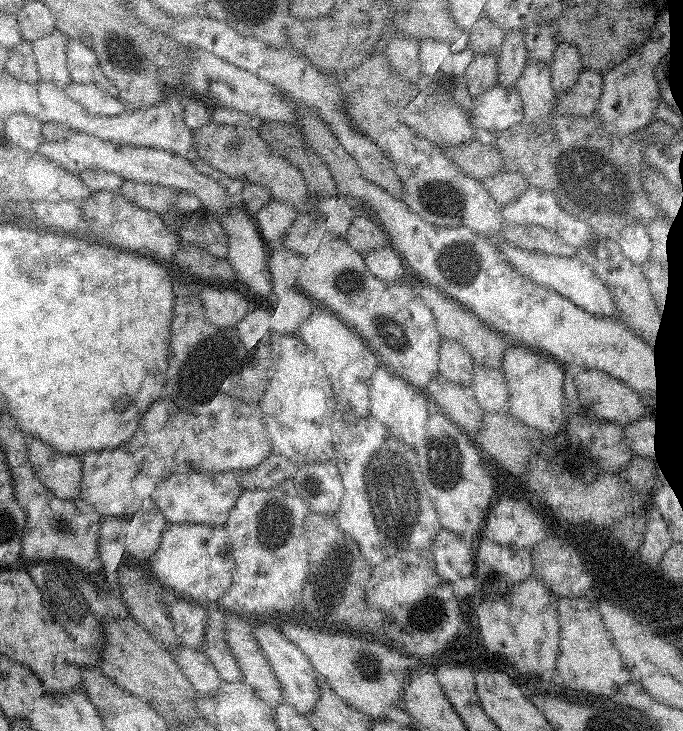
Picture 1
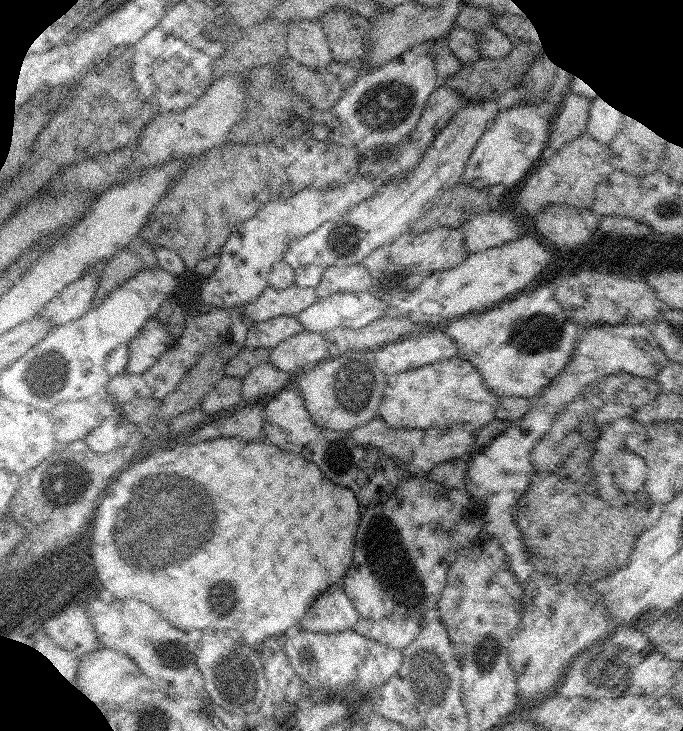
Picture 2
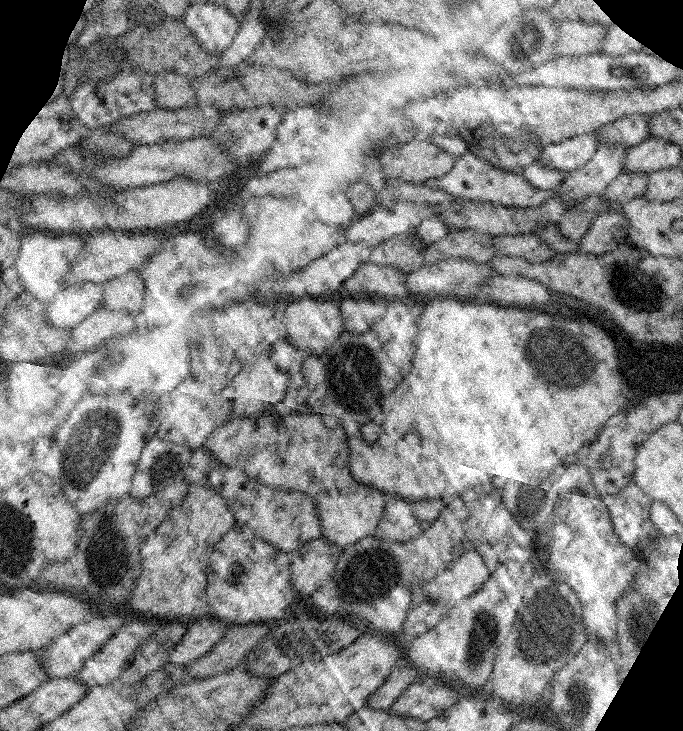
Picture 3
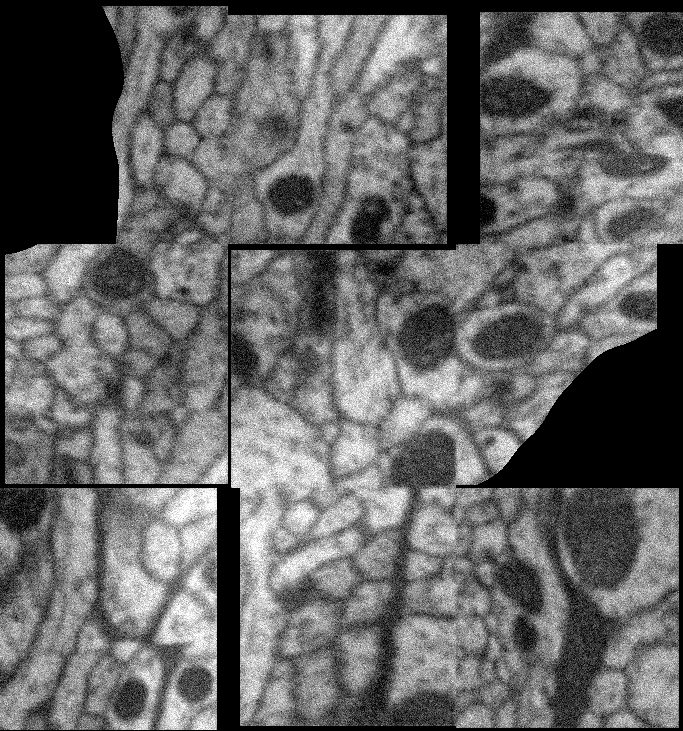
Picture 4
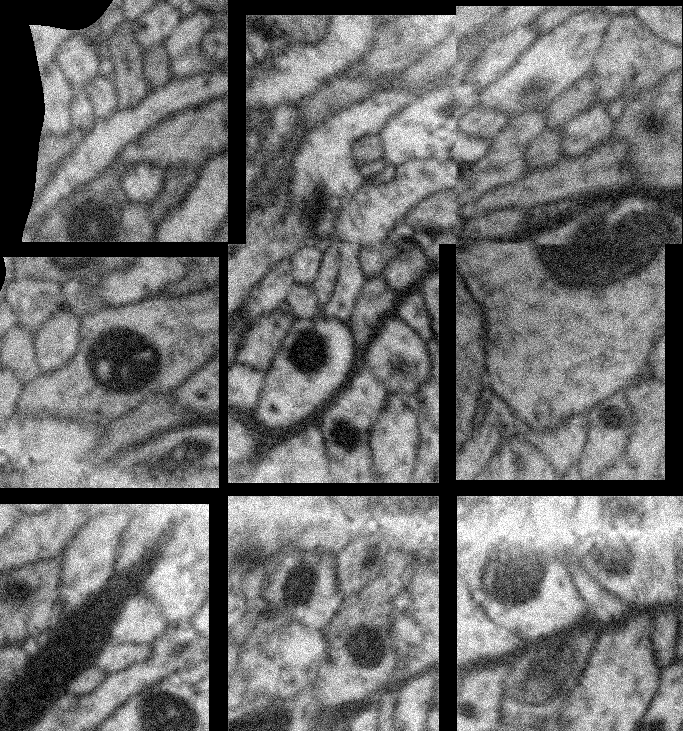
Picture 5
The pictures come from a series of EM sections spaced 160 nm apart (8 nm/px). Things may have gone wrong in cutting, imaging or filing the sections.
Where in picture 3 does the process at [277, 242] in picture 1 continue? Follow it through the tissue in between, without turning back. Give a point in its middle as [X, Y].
[333, 209]

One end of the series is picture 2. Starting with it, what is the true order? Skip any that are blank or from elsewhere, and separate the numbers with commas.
2, 5, 4, 3, 1

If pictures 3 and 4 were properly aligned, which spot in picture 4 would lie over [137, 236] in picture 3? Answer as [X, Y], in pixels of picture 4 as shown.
[104, 559]

